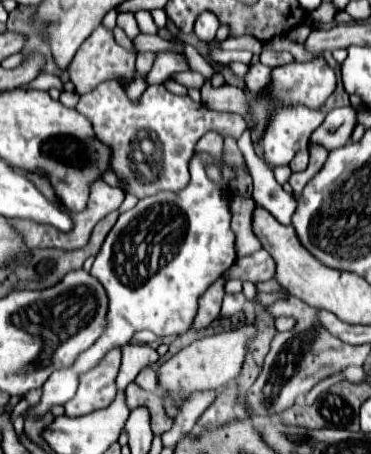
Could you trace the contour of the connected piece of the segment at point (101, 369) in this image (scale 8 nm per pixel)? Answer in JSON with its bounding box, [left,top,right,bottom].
[64,349,122,417]

